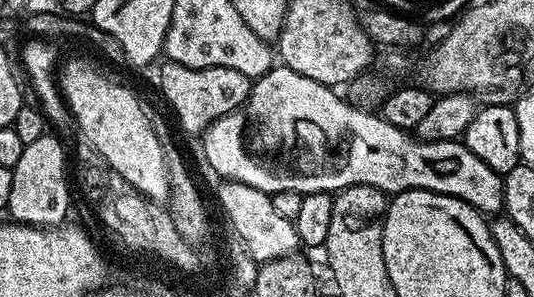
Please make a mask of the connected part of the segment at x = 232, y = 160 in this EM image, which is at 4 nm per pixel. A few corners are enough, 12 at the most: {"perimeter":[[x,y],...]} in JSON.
{"perimeter":[[278,63],[201,134],[268,194],[427,189],[483,215],[503,174]]}

